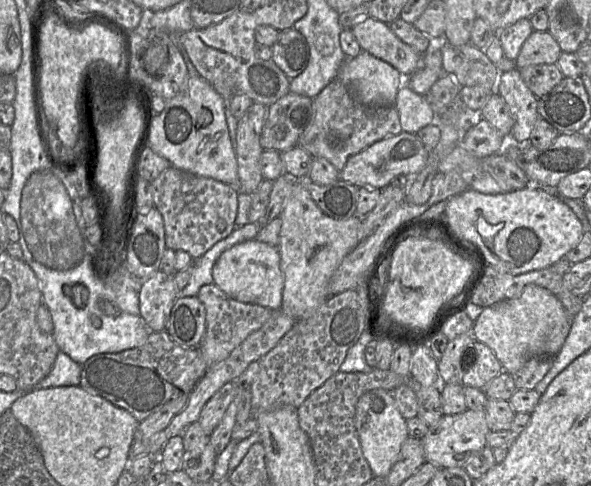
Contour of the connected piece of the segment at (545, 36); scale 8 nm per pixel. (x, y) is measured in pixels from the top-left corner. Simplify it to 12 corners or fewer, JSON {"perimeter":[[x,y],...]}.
{"perimeter":[[548,30],[523,43],[517,68],[553,64],[560,46]]}

